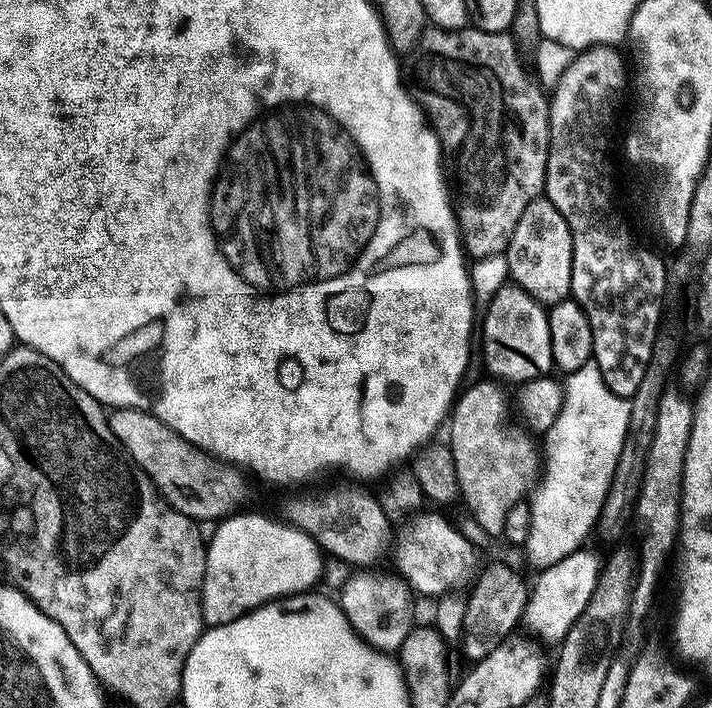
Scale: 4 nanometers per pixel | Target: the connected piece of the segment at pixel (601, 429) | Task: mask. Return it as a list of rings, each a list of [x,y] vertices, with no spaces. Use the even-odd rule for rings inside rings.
[[[589,362],[567,377],[564,384],[564,405],[554,426],[548,429],[544,438],[545,445],[542,446],[546,455],[546,461],[542,466],[542,479],[530,500],[532,525],[526,549],[528,548],[528,560],[536,570],[554,566],[571,552],[577,551],[583,545],[580,543],[587,538],[588,531],[597,525],[604,500],[616,476],[616,467],[624,449],[624,441],[628,439],[631,413],[631,403],[625,397],[609,390],[596,363]]]

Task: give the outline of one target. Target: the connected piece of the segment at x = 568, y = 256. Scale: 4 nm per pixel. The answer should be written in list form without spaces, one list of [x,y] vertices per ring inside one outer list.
[[[547,198],[534,199],[530,206],[526,206],[522,218],[518,218],[518,226],[514,226],[506,255],[509,277],[540,304],[551,306],[569,299],[572,290],[572,231],[566,218],[562,218],[562,214]]]

